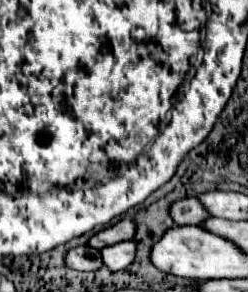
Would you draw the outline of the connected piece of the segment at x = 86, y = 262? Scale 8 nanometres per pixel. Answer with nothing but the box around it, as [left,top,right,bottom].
[64,245,102,271]

